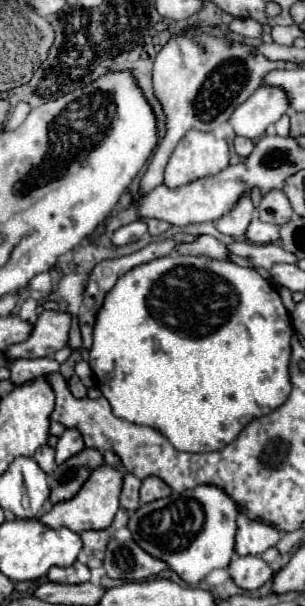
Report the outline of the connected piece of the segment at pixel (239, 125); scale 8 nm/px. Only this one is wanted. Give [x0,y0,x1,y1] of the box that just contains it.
[231,84,289,140]

